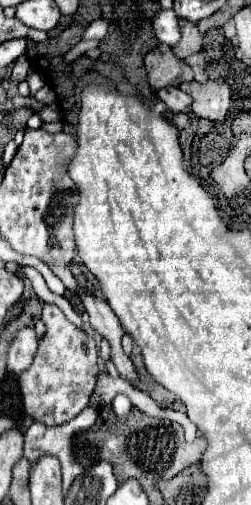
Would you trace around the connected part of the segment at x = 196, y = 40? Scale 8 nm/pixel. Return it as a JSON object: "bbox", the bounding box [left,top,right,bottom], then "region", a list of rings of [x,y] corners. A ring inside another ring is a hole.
{"bbox":[173,19,203,59],"region":[[[179,19],[179,27],[181,27],[181,41],[173,47],[175,55],[179,59],[185,59],[197,51],[201,51],[203,47],[203,35],[199,33],[195,23],[187,23],[187,19]]]}

